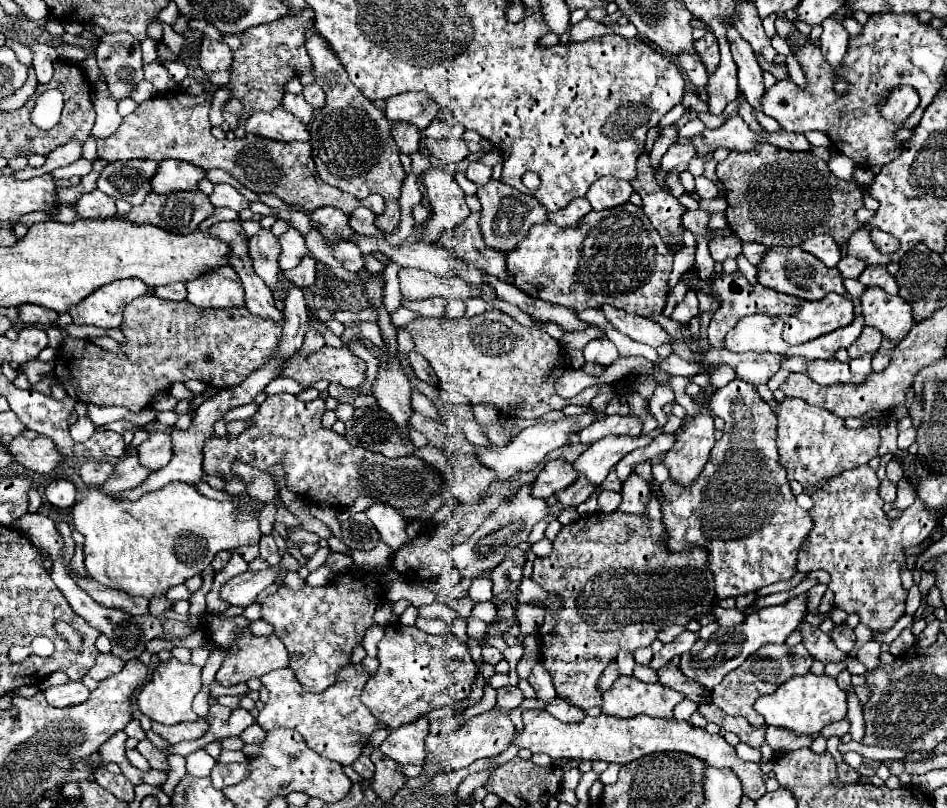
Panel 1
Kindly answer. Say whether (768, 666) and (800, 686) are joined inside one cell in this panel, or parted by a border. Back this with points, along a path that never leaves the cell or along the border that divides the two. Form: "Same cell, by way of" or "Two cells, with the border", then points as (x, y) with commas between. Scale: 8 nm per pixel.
Two cells, with the border (766, 726), (764, 717), (754, 708), (757, 699), (774, 693), (791, 677), (810, 673)

